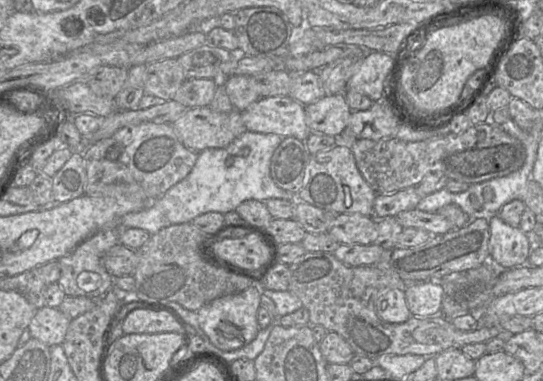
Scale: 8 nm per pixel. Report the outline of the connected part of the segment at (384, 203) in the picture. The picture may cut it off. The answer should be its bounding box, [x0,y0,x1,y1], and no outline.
[373,187,421,220]

